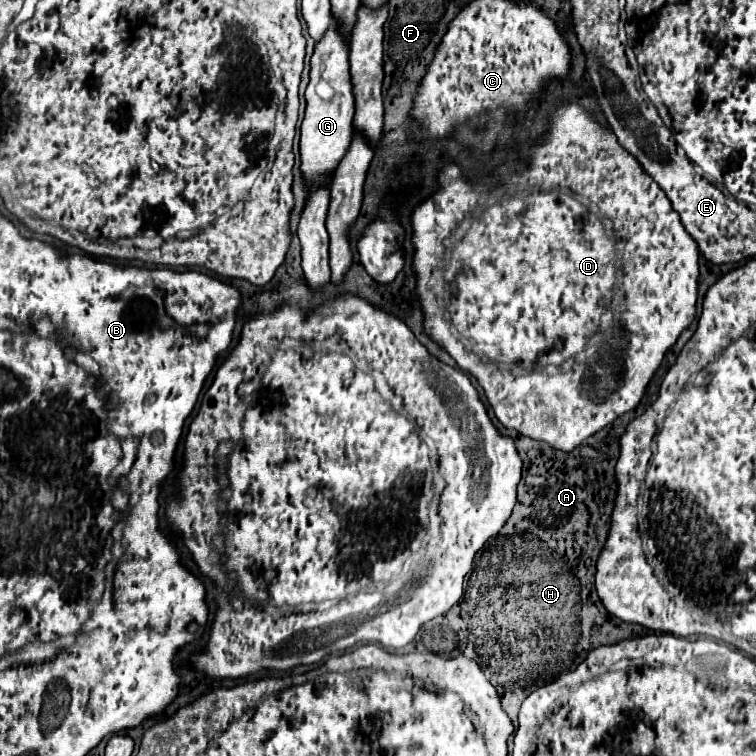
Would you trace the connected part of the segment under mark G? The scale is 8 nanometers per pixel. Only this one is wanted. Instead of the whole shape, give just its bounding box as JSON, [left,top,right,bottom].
[300,21,354,193]

